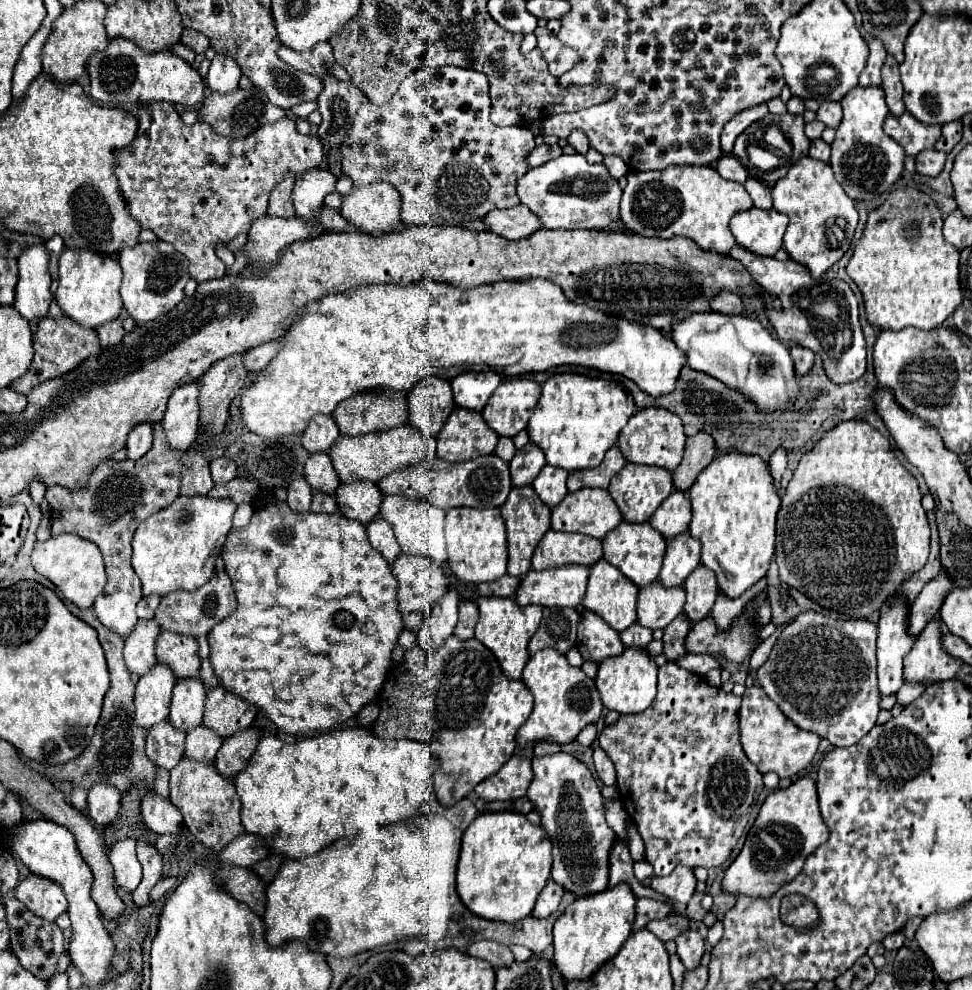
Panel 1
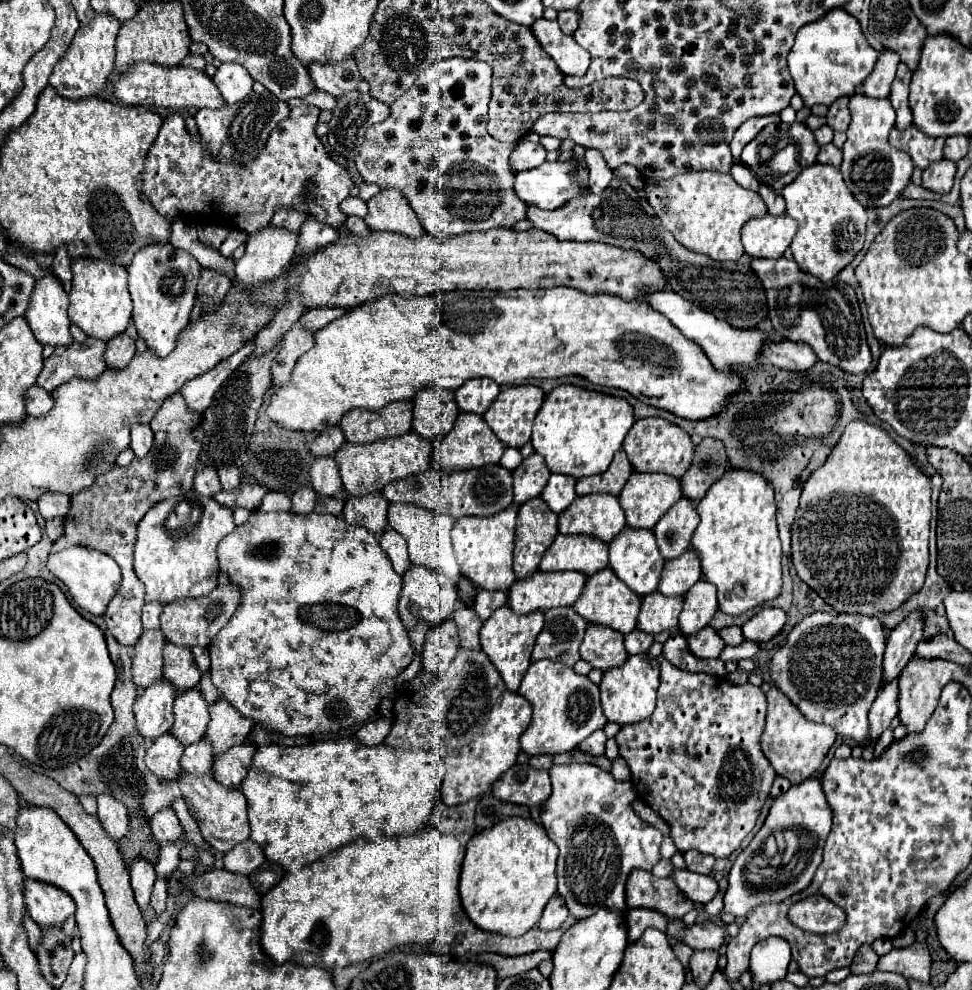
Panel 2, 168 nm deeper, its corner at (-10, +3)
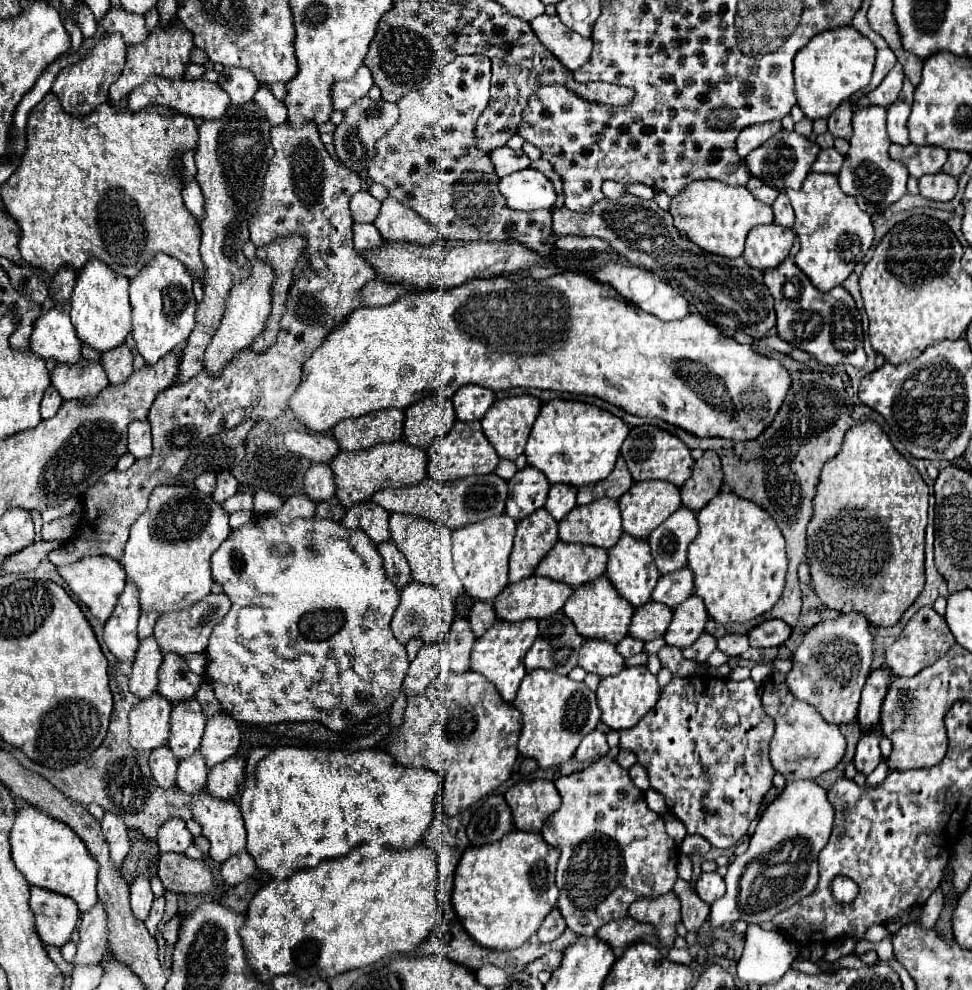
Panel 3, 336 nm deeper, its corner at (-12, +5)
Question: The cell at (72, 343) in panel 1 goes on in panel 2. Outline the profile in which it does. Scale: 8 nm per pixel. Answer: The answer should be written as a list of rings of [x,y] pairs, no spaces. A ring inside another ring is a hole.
[[[88,336],[86,342],[68,344],[68,348],[56,348],[54,354],[44,360],[36,384],[46,392],[54,392],[54,388],[72,378],[92,380],[106,370],[104,350],[106,344],[92,336]]]

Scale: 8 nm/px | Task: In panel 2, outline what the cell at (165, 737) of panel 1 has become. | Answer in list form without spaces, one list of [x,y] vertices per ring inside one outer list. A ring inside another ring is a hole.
[[[170,732],[156,738],[146,750],[148,768],[164,780],[176,780],[180,774],[180,756],[184,752],[184,744]]]

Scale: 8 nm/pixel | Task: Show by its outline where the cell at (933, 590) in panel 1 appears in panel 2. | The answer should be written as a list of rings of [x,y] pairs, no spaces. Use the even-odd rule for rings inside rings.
[[[918,610],[908,614],[890,634],[884,654],[884,684],[898,678],[902,668],[916,652],[916,644],[920,642],[924,632],[924,614]]]

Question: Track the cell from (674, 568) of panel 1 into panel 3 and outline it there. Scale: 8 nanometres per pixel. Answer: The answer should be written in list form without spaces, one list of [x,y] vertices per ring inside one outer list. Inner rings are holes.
[[[682,568],[682,570],[676,570],[674,574],[666,574],[658,578],[658,584],[652,592],[652,600],[674,610],[690,594],[692,594],[692,574],[690,570]]]

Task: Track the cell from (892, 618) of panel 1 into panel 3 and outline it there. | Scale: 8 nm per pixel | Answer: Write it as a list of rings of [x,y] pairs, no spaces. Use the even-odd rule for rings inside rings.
[[[876,728],[874,732],[868,732],[860,738],[858,748],[856,748],[856,756],[854,756],[854,766],[858,772],[870,774],[880,764],[880,760],[882,760],[880,746],[878,746],[880,738],[882,738],[880,728]]]

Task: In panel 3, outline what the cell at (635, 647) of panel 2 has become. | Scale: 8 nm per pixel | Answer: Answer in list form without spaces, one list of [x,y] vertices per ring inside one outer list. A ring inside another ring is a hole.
[[[630,636],[622,638],[622,640],[616,644],[616,650],[618,650],[624,658],[630,658],[630,656],[634,656],[634,654],[640,654],[642,648],[644,648],[644,642],[640,642],[640,640],[636,640],[636,638],[630,638]]]

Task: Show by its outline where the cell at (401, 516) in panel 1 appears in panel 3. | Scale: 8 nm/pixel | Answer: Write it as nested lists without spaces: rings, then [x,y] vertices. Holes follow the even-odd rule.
[[[392,514],[390,516],[390,534],[392,542],[396,548],[406,556],[410,570],[412,570],[412,580],[418,584],[428,584],[428,586],[438,586],[450,590],[452,596],[462,592],[462,582],[454,572],[452,566],[452,554],[450,554],[450,530],[446,530],[442,524],[408,516],[408,514]]]

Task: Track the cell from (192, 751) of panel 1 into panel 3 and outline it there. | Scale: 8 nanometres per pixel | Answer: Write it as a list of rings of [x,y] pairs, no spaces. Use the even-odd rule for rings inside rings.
[[[196,752],[196,754],[188,756],[186,760],[180,760],[176,786],[178,786],[184,794],[194,796],[194,794],[198,794],[200,790],[204,790],[204,786],[206,786],[206,776],[208,776],[206,760]]]

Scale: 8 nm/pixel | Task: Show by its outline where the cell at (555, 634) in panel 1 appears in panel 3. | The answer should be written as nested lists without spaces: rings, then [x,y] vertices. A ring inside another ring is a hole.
[[[558,612],[540,622],[538,638],[528,650],[524,666],[528,672],[544,668],[566,676],[576,666],[582,644],[584,638],[578,638],[572,620],[564,612]]]

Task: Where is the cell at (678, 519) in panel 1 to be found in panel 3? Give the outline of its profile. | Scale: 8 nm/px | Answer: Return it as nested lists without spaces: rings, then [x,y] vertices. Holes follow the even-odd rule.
[[[684,506],[674,512],[654,534],[650,534],[648,544],[652,548],[654,564],[660,574],[670,574],[686,566],[686,550],[698,534],[696,514]]]

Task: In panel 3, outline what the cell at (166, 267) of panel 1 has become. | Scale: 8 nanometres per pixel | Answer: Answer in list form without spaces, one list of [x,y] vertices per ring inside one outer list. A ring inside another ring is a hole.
[[[156,254],[156,258],[130,280],[130,304],[132,304],[132,338],[138,354],[146,364],[156,364],[172,348],[188,340],[194,328],[196,300],[192,294],[192,276],[172,256]]]

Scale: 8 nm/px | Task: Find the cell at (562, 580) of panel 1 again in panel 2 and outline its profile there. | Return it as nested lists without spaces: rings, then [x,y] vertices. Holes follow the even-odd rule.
[[[534,572],[530,578],[516,580],[508,590],[508,606],[516,614],[534,610],[550,610],[556,606],[572,606],[586,584],[580,572]]]

